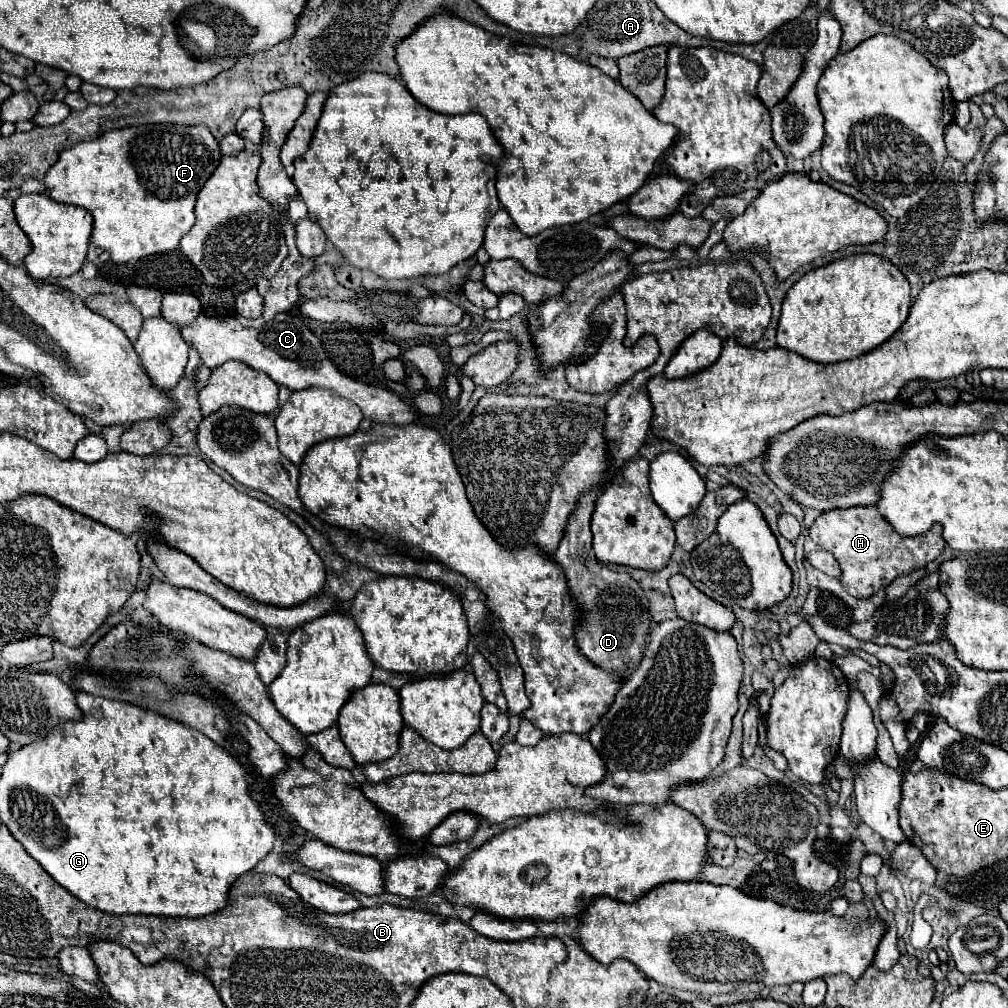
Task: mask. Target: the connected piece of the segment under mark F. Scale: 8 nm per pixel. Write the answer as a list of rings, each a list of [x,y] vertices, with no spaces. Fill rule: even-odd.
[[[146,124],[104,132],[100,138],[80,142],[60,154],[58,162],[46,174],[46,192],[56,202],[86,208],[94,216],[94,236],[90,242],[110,252],[112,262],[126,264],[150,254],[170,252],[180,238],[194,226],[194,202],[200,188],[212,176],[220,162],[220,148],[212,132],[202,126],[178,124]]]

